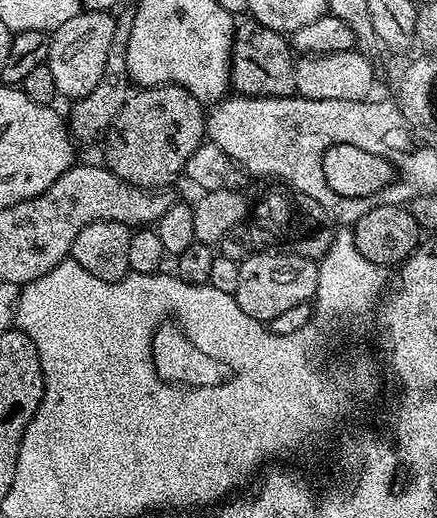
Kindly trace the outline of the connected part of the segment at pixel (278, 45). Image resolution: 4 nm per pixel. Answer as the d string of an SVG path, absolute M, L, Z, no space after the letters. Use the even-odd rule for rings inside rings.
M240 22L235 28L235 46L231 48L231 87L240 96L257 98L294 96L297 59L288 36L260 23L246 22Z

